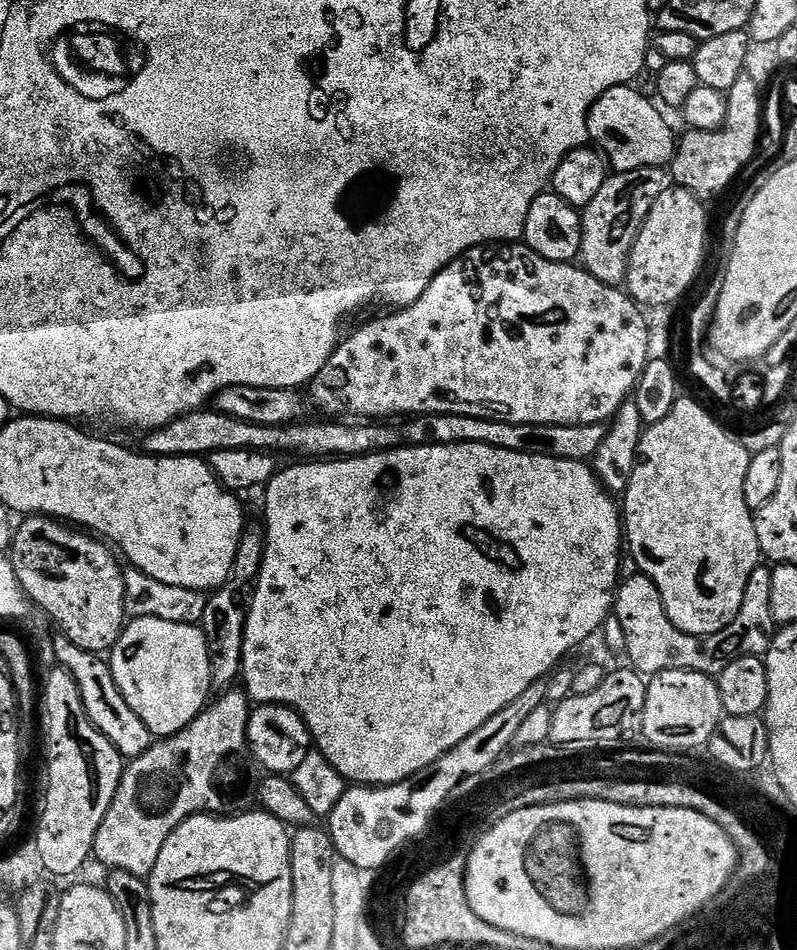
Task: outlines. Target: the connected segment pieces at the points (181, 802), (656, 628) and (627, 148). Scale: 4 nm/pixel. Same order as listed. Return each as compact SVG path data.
M228 690L220 694L216 700L213 699L211 703L205 707L204 711L196 717L194 722L190 722L181 732L169 736L167 738L160 738L153 743L151 748L148 748L144 754L138 758L127 761L124 765L124 772L120 775L116 793L114 794L110 806L106 810L106 816L102 818L102 824L98 826L98 834L94 838L94 846L92 851L95 859L100 859L105 864L105 869L115 870L117 872L129 872L141 878L147 878L152 875L154 866L158 862L158 854L162 850L162 846L170 838L170 834L177 828L184 820L190 819L192 816L203 816L211 814L213 816L227 816L235 813L237 810L243 809L244 804L244 756L246 760L246 753L248 752L248 714L250 711L250 701L243 691Z
M761 566L750 574L750 582L746 582L746 594L742 594L742 606L738 614L734 614L734 622L718 630L718 634L709 636L688 636L675 628L664 612L664 604L650 578L632 574L629 580L621 579L614 597L614 618L618 626L622 626L622 634L626 638L624 652L626 660L628 656L627 663L645 678L666 670L690 670L716 678L738 658L767 656L774 635L770 614L771 573L771 567Z
M628 86L611 88L598 97L596 105L588 112L588 140L613 173L643 168L664 168L671 165L678 140L675 135L672 137L672 128L664 121L663 114L665 115L653 101L642 98L641 92L635 92Z

